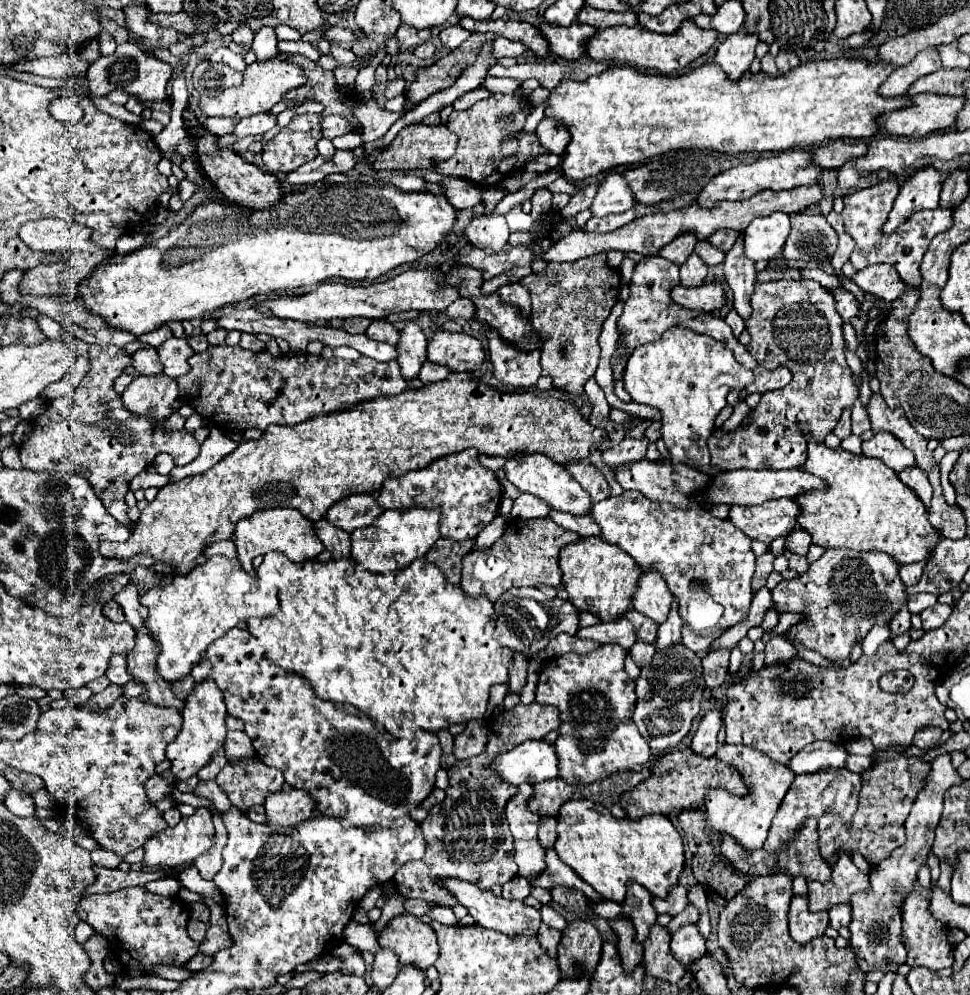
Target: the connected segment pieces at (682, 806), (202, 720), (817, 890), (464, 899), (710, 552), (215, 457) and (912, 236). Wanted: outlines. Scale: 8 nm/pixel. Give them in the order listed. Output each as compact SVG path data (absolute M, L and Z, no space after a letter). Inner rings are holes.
M690 749L672 751L672 753L666 753L652 767L650 779L642 781L632 791L622 793L620 805L628 813L628 817L634 819L634 821L638 821L646 815L658 815L658 813L664 815L664 817L670 817L670 819L678 819L678 815L682 811L696 809L700 805L698 799L708 795L708 791L712 787L722 787L722 789L726 789L726 791L730 791L732 795L738 795L738 797L748 795L748 789L746 789L746 785L740 777L740 773L734 767L720 763L716 757L704 759L700 755L694 755Z
M214 681L198 683L194 687L190 697L186 699L182 719L184 719L184 725L182 725L180 735L172 743L168 743L168 747L166 747L166 759L172 763L170 771L172 771L176 781L184 781L184 779L198 775L198 771L210 763L214 753L218 753L224 747L224 741L226 741L226 723L224 723L226 705L224 705L222 691L218 691Z
M840 853L838 863L832 867L832 879L826 883L808 881L810 911L828 911L838 903L850 903L858 891L868 891L868 875L860 873L848 853Z
M446 879L446 889L456 897L456 901L460 905L464 905L468 909L468 913L474 917L476 925L494 929L494 931L504 933L508 937L522 937L522 935L524 937L534 937L534 935L538 935L538 927L542 923L540 911L534 909L534 907L528 907L524 901L512 901L512 899L504 899L504 897L494 897L492 891L482 891L474 883L460 881L460 879Z
M634 493L632 499L628 499L626 495L608 497L600 503L594 503L590 515L600 527L600 539L614 543L628 555L632 555L632 559L640 565L644 573L658 571L662 575L674 599L678 601L680 617L686 625L692 627L696 635L720 633L746 619L752 601L750 579L754 575L756 555L750 547L752 539L746 539L746 535L742 535L742 531L738 531L738 527L734 527L728 519L716 519L708 513L706 507L700 505L688 509L666 509L666 505L646 499L642 493Z
M210 429L210 435L202 443L198 457L192 463L184 465L184 467L174 467L170 471L170 479L172 481L180 481L180 479L190 477L190 475L200 475L200 473L208 471L210 467L214 467L220 459L224 459L226 455L230 455L238 445L240 445L238 441L226 437L222 431Z
M880 183L880 185L868 187L868 189L860 189L854 195L850 195L848 199L844 199L844 203L846 203L846 207L842 211L844 227L846 227L846 233L856 241L850 261L856 269L864 269L864 267L876 265L876 263L888 263L898 271L898 275L904 283L918 287L922 257L924 257L930 241L934 239L934 235L950 229L952 209L950 207L944 207L944 209L936 207L934 211L914 213L900 229L896 229L890 235L884 235L882 225L888 219L888 213L890 213L890 207L892 207L892 201L896 199L896 195L898 195L896 183Z

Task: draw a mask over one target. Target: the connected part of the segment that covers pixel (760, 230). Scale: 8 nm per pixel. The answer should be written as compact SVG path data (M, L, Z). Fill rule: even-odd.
M772 213L754 219L744 229L746 257L752 261L774 259L782 251L788 233L790 233L790 221L786 213Z

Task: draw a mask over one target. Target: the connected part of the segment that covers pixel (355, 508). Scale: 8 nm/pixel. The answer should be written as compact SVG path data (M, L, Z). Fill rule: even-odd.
M350 495L340 503L334 503L334 507L330 507L330 511L326 513L326 519L346 533L352 533L358 527L368 527L370 523L374 523L382 515L382 511L384 509L372 495Z

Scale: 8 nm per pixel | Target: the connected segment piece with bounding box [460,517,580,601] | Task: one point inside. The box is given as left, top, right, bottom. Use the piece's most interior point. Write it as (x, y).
(527, 554)

